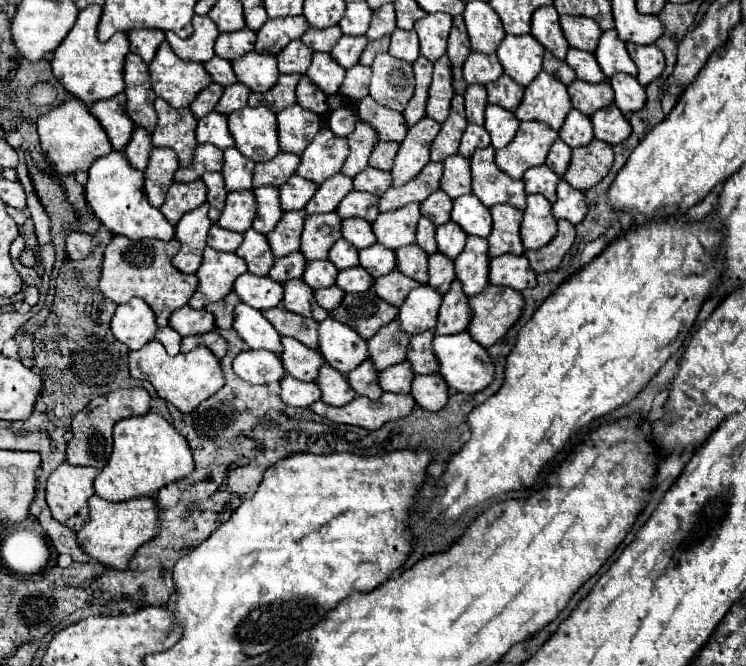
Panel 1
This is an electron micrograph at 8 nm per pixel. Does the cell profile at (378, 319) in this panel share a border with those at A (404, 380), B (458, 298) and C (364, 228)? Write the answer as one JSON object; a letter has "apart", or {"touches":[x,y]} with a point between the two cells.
{"A":"apart","B":"apart","C":"apart"}

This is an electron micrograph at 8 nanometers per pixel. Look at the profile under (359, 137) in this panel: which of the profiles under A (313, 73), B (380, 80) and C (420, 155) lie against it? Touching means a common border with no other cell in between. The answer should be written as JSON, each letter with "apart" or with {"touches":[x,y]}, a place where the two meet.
{"A":"apart","B":"apart","C":"apart"}

